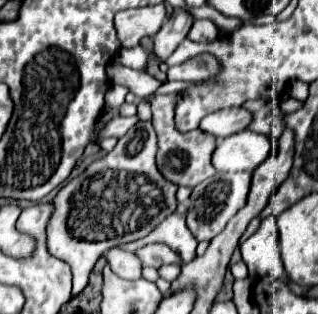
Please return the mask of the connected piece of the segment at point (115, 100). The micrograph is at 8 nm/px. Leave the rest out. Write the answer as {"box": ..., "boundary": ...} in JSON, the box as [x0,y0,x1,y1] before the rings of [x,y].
{"box":[105,85,129,109],"boundary":[[[113,85],[111,89],[109,89],[109,93],[107,93],[107,97],[105,97],[105,103],[107,103],[107,107],[111,107],[111,109],[117,109],[123,101],[125,101],[125,95],[129,93],[129,89],[125,89],[125,87],[119,87],[119,85]]]}

